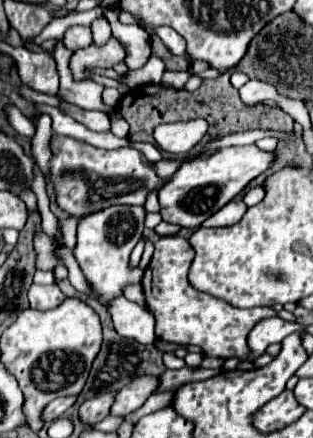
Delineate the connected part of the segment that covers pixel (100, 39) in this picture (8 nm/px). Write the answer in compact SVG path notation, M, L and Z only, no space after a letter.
M103 16L95 20L95 23L91 25L91 31L93 35L93 42L97 46L104 45L112 34L110 24Z

